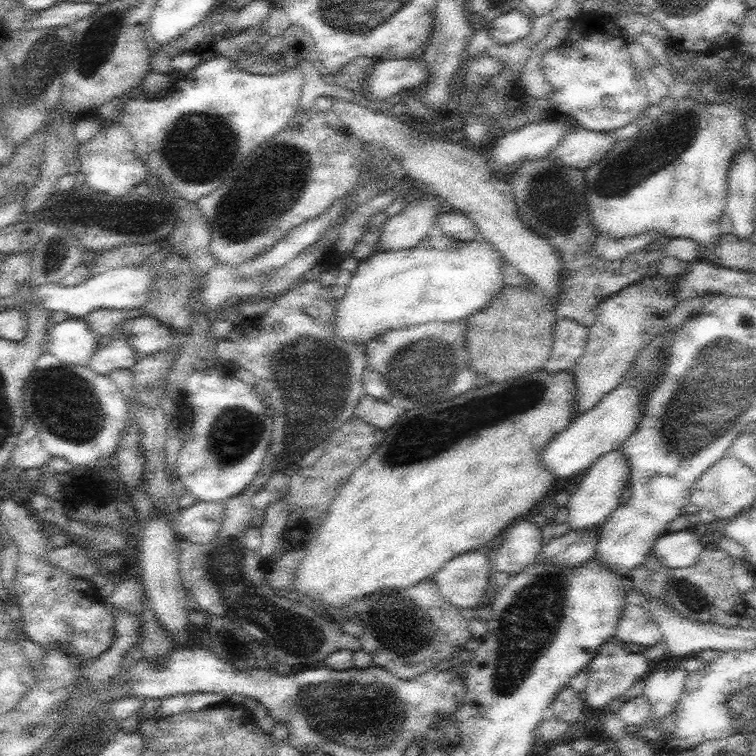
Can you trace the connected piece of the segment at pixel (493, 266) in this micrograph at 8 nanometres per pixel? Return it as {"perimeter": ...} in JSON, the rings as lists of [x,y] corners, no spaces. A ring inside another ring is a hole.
{"perimeter":[[[481,236],[453,248],[425,249],[418,245],[399,251],[377,250],[359,261],[344,297],[337,301],[335,333],[365,346],[386,331],[436,320],[450,323],[466,319],[487,307],[506,287],[505,262],[498,249]]]}

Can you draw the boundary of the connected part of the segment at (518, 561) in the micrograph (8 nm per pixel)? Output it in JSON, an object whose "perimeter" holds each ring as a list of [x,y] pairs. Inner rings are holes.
{"perimeter":[[[520,520],[510,526],[510,533],[497,543],[493,551],[492,566],[508,575],[518,575],[536,561],[542,551],[542,531],[532,520]]]}

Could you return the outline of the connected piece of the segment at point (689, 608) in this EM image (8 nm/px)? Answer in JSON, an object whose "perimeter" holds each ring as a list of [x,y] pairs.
{"perimeter":[[[705,545],[696,564],[670,570],[670,580],[666,585],[667,604],[686,619],[736,628],[741,622],[740,618],[746,616],[748,607],[743,594],[735,586],[735,578],[732,577],[735,560],[730,553],[724,552],[717,545]]]}

